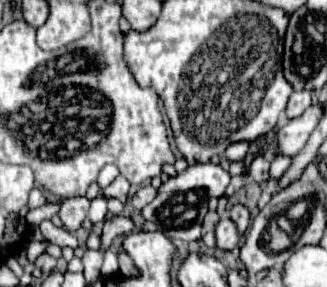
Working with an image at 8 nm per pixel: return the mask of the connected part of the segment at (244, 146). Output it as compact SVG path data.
M236 141L236 143L230 143L224 151L224 155L230 159L230 161L242 161L248 153L248 143L246 141Z

